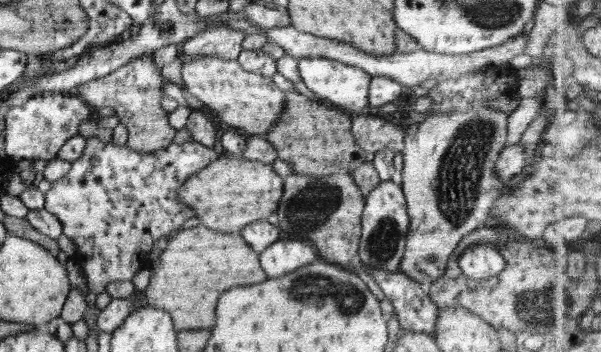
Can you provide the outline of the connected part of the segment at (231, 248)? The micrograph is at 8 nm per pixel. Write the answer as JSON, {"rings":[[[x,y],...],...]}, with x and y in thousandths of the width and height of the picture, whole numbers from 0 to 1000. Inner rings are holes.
{"rings":[[[318,634],[288,670],[260,747],[253,750],[251,795],[241,835],[248,869],[278,884],[288,906],[291,940],[351,935],[358,918],[358,861],[364,838],[384,815],[421,810],[444,793],[434,764],[428,719],[401,679],[401,668],[374,668],[344,642]]]}

